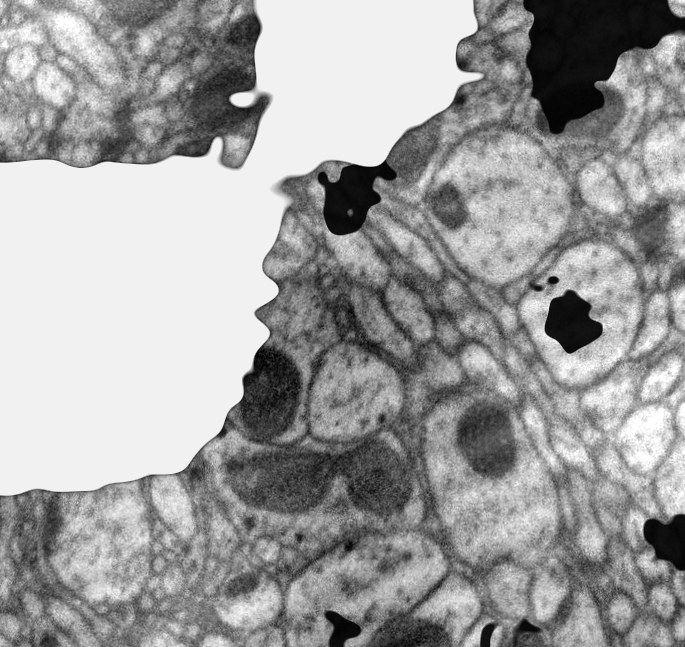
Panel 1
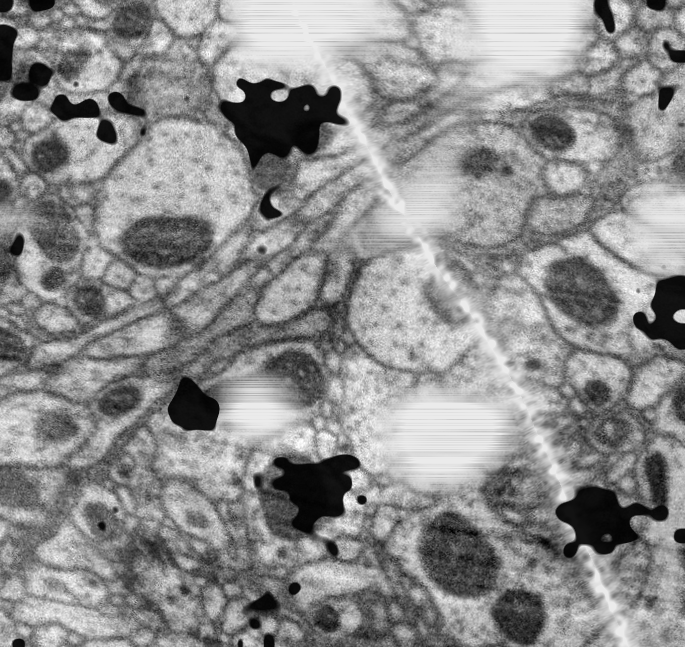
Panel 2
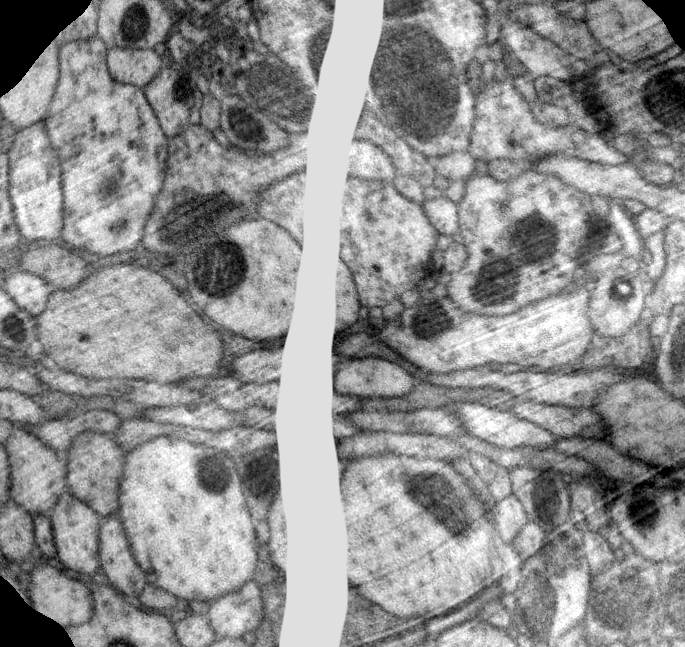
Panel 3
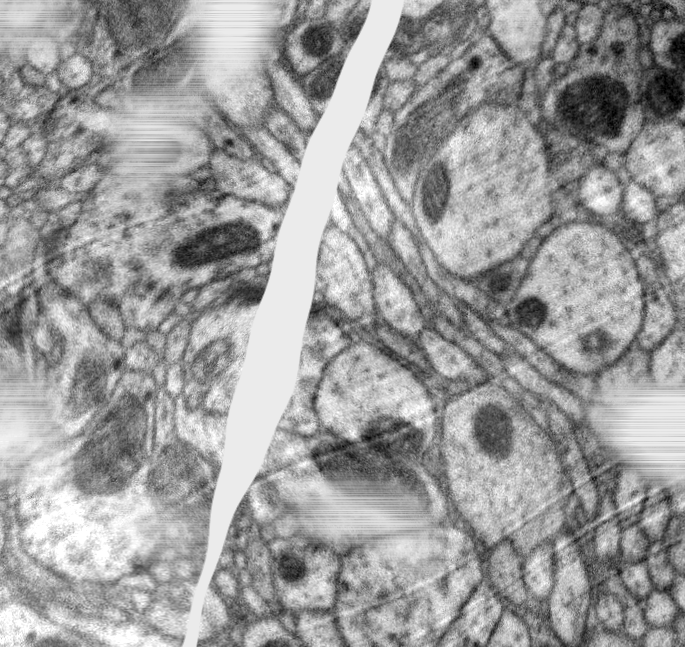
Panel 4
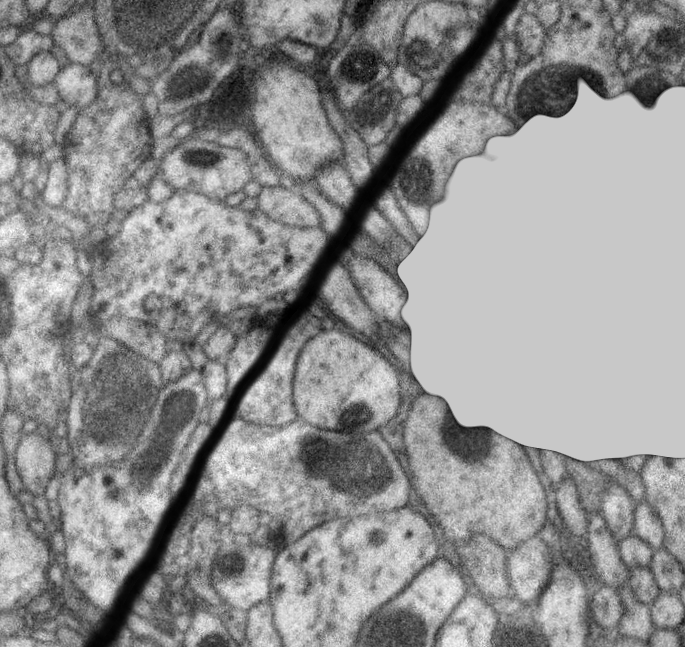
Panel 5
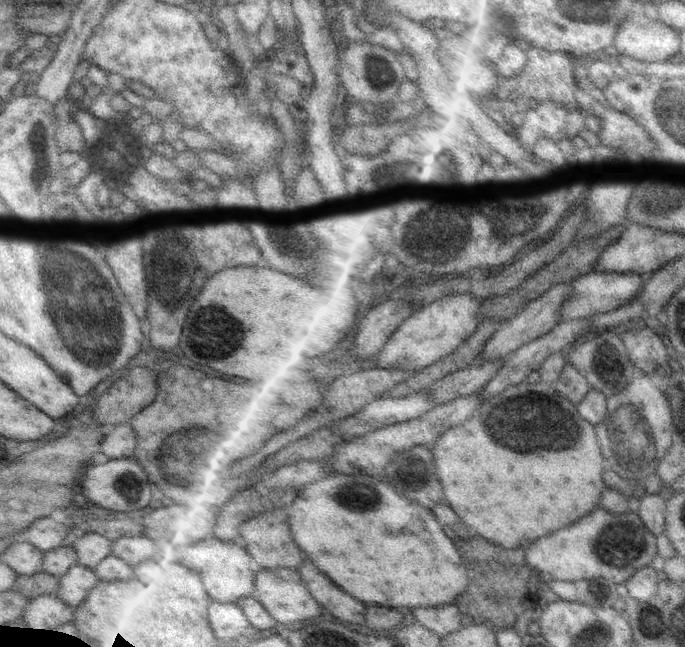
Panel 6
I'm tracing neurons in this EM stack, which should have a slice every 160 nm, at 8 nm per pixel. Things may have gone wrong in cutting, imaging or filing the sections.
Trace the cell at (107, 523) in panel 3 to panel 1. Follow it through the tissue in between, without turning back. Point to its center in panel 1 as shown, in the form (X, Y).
(655, 325)

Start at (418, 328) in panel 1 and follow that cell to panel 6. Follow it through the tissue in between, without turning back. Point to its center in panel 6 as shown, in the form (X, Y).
(427, 335)

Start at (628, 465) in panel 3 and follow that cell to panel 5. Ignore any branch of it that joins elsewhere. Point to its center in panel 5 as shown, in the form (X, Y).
(356, 161)

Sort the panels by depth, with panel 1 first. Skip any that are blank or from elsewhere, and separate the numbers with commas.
1, 5, 4, 3, 2, 6

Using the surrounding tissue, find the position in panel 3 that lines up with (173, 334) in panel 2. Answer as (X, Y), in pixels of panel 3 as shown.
(504, 422)

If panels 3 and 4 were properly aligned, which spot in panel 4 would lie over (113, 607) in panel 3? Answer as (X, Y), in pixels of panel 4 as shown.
(684, 288)

